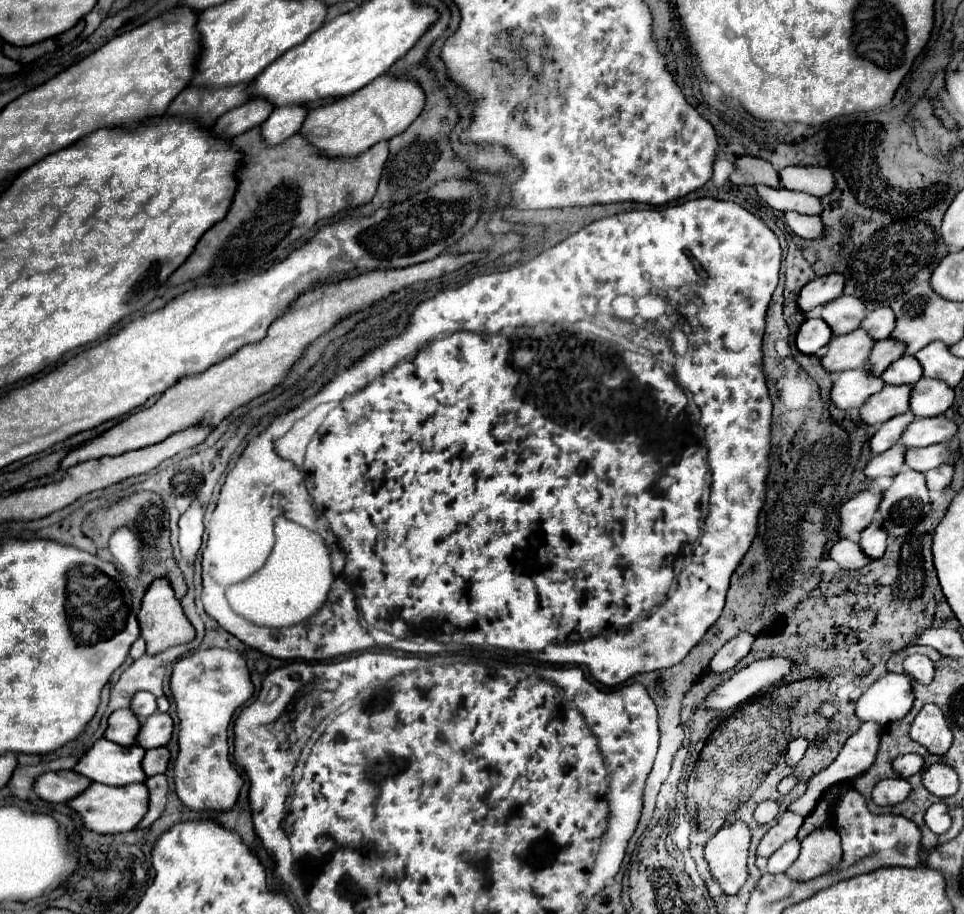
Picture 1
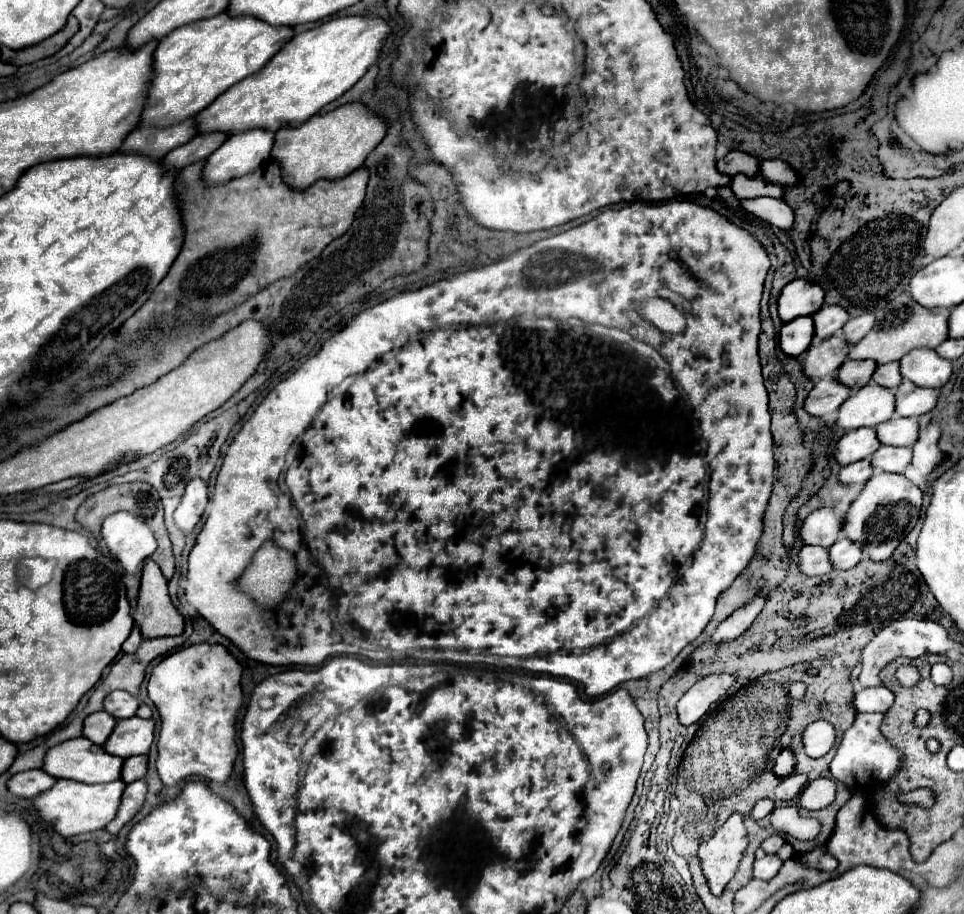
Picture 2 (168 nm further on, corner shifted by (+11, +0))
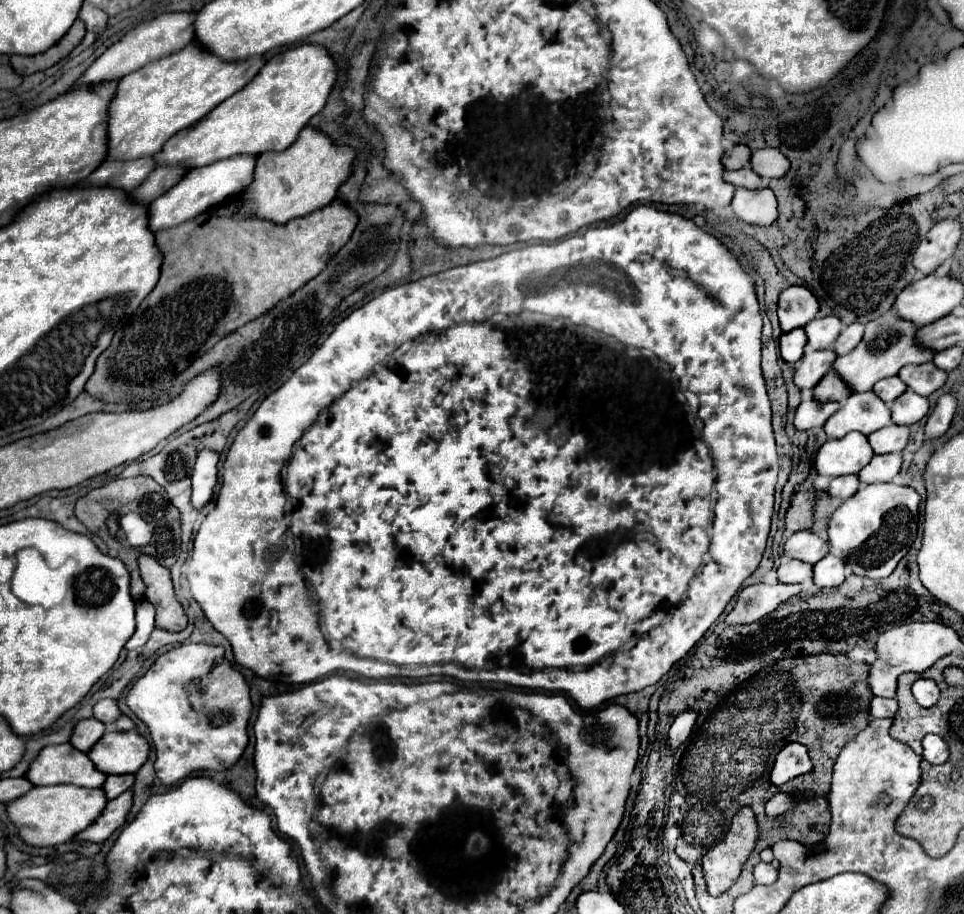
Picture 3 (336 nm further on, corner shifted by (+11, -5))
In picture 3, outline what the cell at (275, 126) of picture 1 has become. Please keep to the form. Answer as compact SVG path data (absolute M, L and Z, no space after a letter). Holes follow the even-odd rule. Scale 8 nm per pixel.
M235 155L235 157L229 157L225 161L217 161L213 165L189 171L185 175L185 179L181 179L165 195L157 197L149 205L149 217L147 217L149 219L149 229L153 233L157 233L161 229L177 227L177 225L201 215L201 213L209 211L211 207L223 203L225 199L239 195L251 183L253 169L255 169L255 159L249 159L249 155Z

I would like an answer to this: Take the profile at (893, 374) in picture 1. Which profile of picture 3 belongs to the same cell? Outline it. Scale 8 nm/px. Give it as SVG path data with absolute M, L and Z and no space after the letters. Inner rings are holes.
M887 377L887 379L881 379L881 381L875 383L873 393L875 393L881 401L885 401L885 403L891 405L905 389L907 389L907 387L905 387L905 383L903 383L899 377Z

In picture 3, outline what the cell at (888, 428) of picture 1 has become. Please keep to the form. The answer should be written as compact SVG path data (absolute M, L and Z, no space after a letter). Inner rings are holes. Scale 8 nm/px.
M853 431L843 439L833 439L819 447L815 455L815 471L829 477L853 475L859 473L873 455L875 453L869 447L867 437Z

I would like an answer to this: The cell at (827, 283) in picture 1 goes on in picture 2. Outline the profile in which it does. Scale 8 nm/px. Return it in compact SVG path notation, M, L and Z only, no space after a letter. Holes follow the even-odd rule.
M805 278L789 282L779 296L779 318L791 322L797 316L811 316L823 304L823 288Z

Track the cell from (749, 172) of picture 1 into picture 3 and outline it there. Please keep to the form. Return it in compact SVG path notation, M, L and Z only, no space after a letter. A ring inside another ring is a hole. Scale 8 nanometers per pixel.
M733 145L729 151L725 151L721 163L725 169L741 169L749 163L751 159L751 149L747 145Z

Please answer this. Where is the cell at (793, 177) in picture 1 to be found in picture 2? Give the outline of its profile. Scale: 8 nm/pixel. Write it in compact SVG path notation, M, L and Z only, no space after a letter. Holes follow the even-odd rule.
M763 160L761 162L761 176L767 180L767 182L773 182L773 184L779 184L779 186L795 186L801 178L799 174L783 160Z

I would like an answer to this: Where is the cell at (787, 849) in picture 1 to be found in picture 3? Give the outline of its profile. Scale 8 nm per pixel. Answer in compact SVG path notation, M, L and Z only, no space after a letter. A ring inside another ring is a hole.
M761 861L755 867L755 883L759 883L759 885L771 885L771 883L775 883L775 879L777 879L777 869L773 865Z

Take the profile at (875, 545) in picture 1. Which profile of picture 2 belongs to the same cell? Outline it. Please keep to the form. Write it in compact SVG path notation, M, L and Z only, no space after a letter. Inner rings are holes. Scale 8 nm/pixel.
M843 536L841 540L837 540L829 548L829 554L831 554L833 564L835 564L837 570L849 570L849 568L853 568L861 560L863 550L861 550L861 546L857 542L853 542L853 540Z

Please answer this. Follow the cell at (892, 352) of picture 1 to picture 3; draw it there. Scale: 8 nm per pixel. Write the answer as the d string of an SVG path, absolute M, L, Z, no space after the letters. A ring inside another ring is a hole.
M829 371L813 389L813 399L819 403L827 401L845 401L851 395L849 387L841 381L841 377L835 371Z

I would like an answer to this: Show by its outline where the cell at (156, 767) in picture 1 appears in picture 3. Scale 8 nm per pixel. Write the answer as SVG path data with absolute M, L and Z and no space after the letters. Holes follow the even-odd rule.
M109 775L107 779L105 779L105 783L103 783L103 791L105 791L105 797L107 799L115 799L117 795L121 795L121 793L125 793L127 789L131 789L131 785L133 785L133 775Z

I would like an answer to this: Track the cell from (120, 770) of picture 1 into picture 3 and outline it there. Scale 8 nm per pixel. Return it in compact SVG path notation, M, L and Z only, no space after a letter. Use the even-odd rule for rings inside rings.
M71 743L63 745L47 745L41 749L41 753L33 759L29 765L25 779L29 779L33 785L61 785L61 783L73 783L79 787L101 787L105 781L105 775L93 767L89 757L83 751L77 751Z

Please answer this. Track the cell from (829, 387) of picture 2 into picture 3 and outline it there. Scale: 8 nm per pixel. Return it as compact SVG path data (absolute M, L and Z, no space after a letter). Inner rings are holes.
M805 399L801 401L801 405L797 407L797 413L795 413L795 429L799 431L809 431L809 429L817 429L817 427L823 427L825 421L835 413L839 411L841 403L817 403L815 399Z

